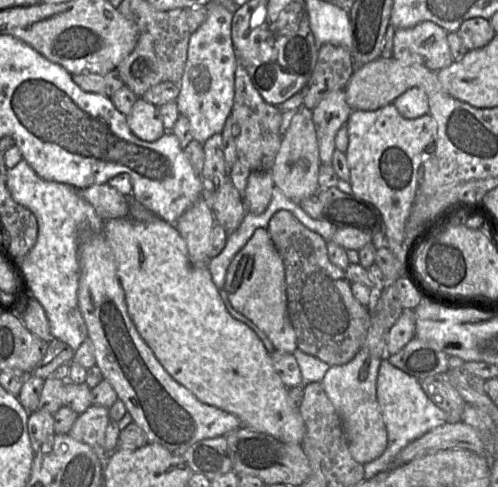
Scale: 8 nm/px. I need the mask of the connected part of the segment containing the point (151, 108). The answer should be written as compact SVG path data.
M137 98L131 112L126 116L126 120L130 130L139 139L155 142L165 134L158 108L143 98Z

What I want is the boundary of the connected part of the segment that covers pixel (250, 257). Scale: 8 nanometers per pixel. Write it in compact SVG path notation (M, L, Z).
M256 229L247 244L234 256L227 270L224 288L233 308L262 330L275 350L293 354L298 347L288 315L285 269L267 229Z

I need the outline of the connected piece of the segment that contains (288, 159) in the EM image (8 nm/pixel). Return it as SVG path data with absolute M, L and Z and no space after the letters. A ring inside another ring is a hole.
M301 108L293 116L290 126L283 134L280 148L271 164L270 173L274 185L283 194L299 202L304 198L317 195L319 168L321 165L316 129L312 119L312 110Z

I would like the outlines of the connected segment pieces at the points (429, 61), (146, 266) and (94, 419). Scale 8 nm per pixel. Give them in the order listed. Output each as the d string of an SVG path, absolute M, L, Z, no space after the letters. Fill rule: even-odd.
M428 21L395 31L393 57L402 64L419 64L435 72L454 61L449 48L448 33Z
M154 216L150 221L135 221L128 217L116 218L104 221L103 235L114 255L117 276L125 294L128 314L142 339L151 348L158 361L172 378L188 389L200 402L235 415L241 421L242 427L269 435L284 443L302 444L305 435L305 424L300 415L299 403L291 398L289 389L275 371L271 354L268 353L263 342L248 325L235 319L228 312L212 280L208 267L192 264L187 244L176 226L165 222L158 216Z
M91 405L84 413L78 415L68 435L89 445L100 460L106 462L108 454L105 447L105 434L109 422L109 409Z

